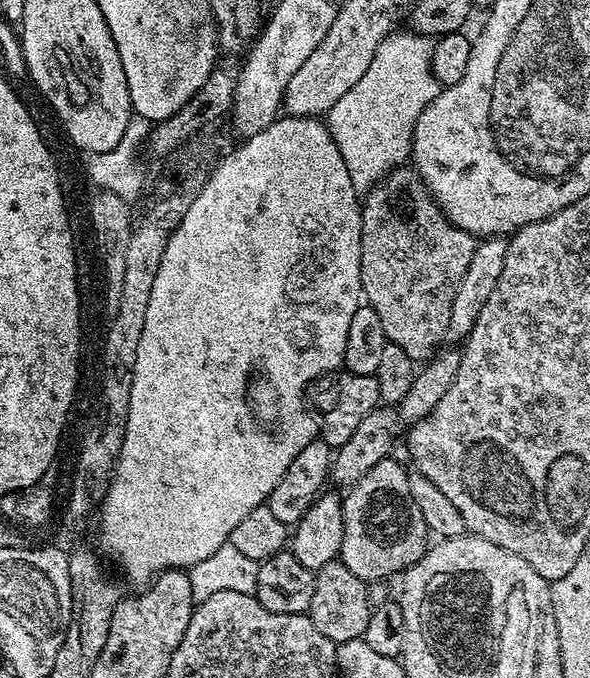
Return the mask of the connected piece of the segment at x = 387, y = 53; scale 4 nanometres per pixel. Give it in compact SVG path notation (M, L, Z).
M411 30L393 32L378 46L366 74L326 114L328 133L350 170L357 193L375 188L383 176L409 159L414 126L442 87L432 73L433 43L433 37Z

